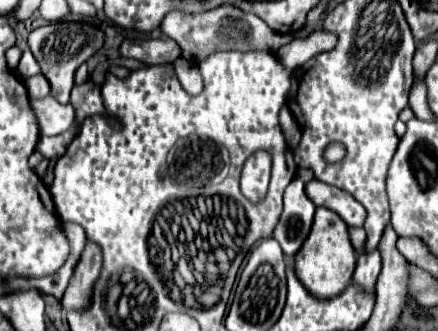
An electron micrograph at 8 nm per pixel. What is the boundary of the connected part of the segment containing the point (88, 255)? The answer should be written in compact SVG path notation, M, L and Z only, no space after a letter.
M87 240L61 300L65 310L89 306L89 288L93 288L93 280L97 280L99 272L101 272L101 248L91 240Z

